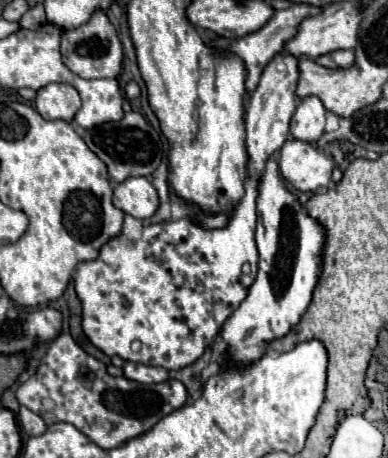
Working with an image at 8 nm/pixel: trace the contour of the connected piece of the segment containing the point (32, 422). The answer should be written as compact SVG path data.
M26 406L20 408L18 420L20 420L20 426L22 426L22 430L26 432L26 436L40 436L40 434L44 434L44 430L46 430L44 420L42 420L36 412L28 410Z

